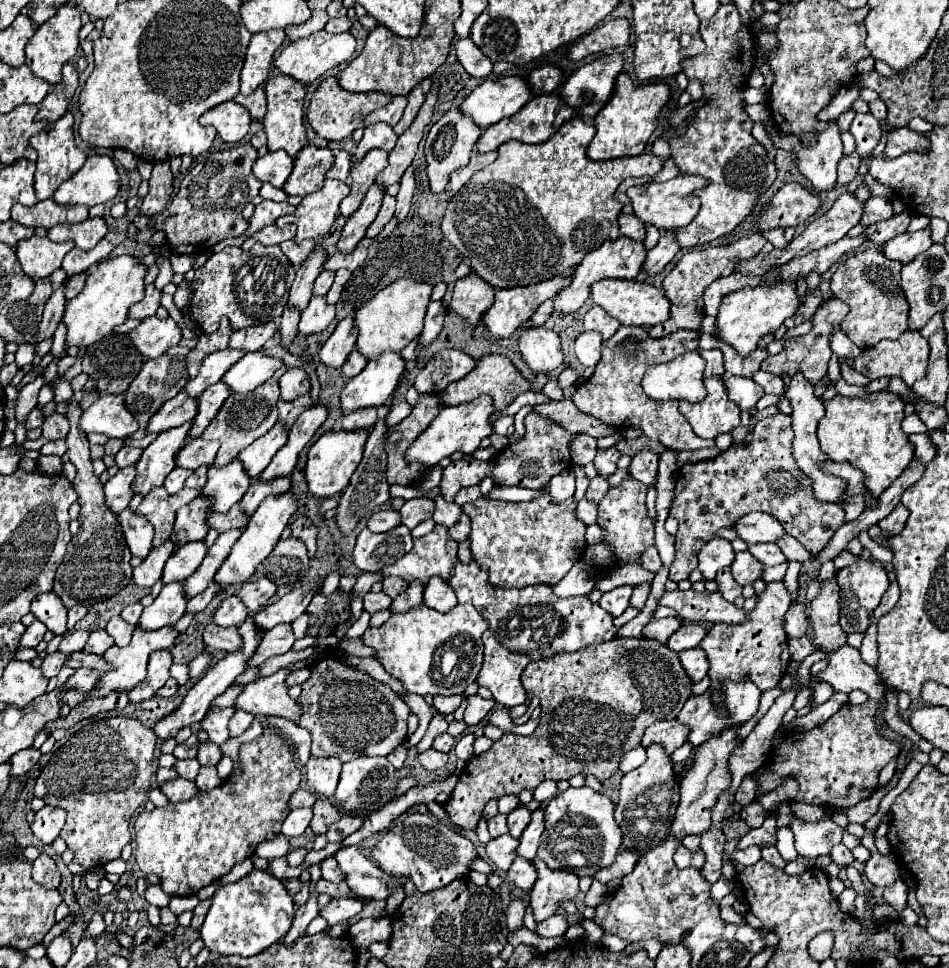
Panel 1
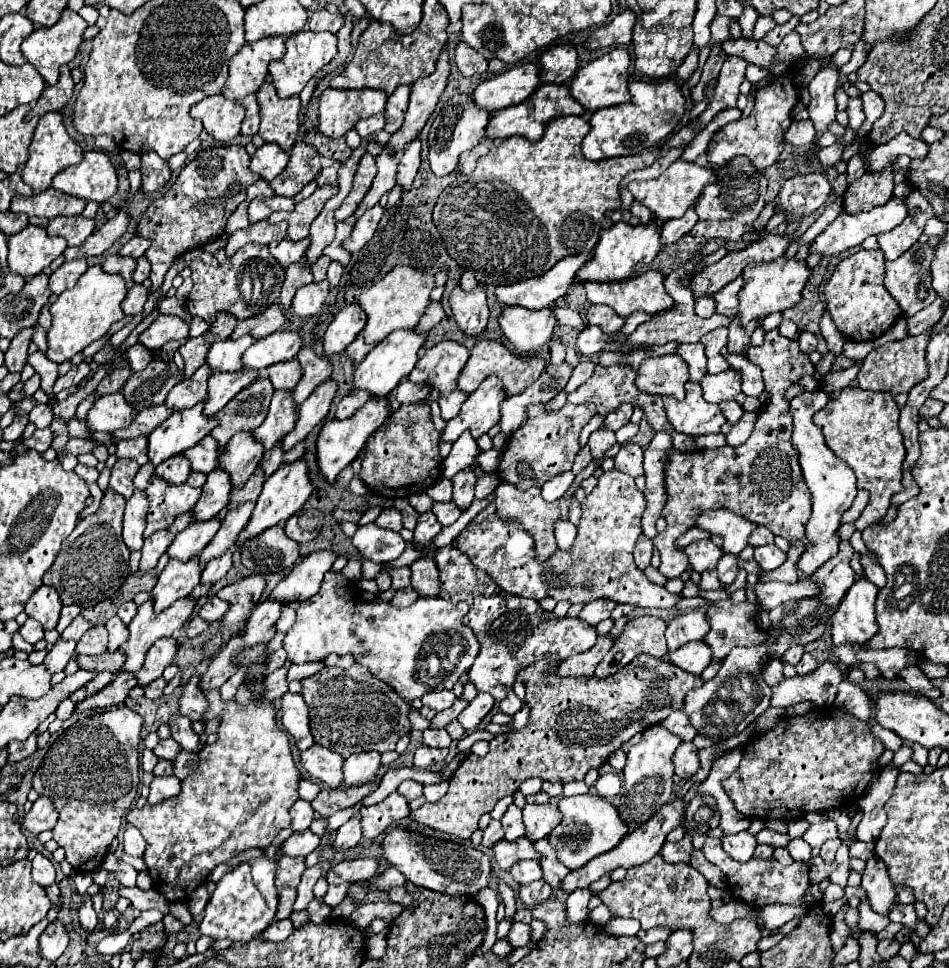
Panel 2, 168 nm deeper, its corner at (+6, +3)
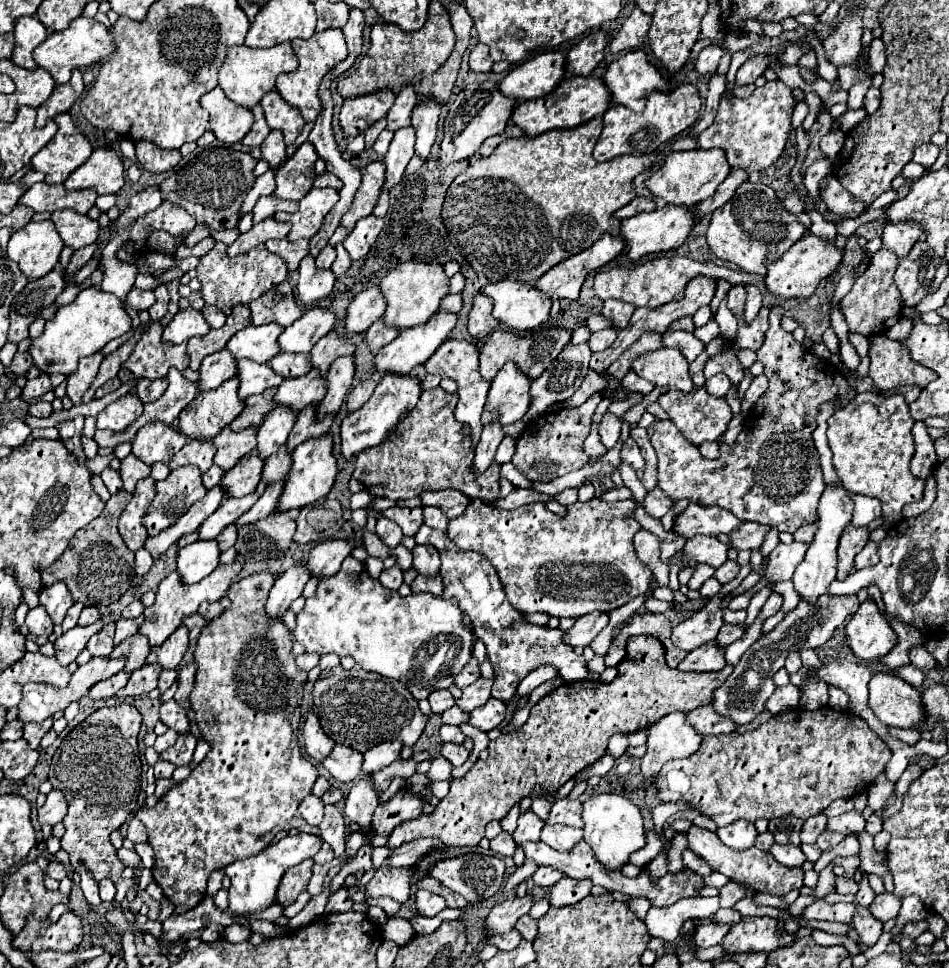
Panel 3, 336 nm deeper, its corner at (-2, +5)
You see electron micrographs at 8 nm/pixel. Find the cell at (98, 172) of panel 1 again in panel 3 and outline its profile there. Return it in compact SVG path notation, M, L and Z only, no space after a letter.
M97 148L93 154L65 180L67 190L95 188L97 194L117 194L125 184L125 170L117 152Z

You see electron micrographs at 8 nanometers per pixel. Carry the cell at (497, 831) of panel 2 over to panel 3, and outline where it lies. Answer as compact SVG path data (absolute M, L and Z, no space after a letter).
M501 832L499 836L495 836L495 838L491 840L491 850L493 850L495 854L501 854L501 856L513 856L515 848L517 848L517 844L513 842L511 834L507 834L507 832Z

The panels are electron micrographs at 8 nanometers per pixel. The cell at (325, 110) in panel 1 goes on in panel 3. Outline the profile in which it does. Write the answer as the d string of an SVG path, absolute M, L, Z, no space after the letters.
M391 90L371 92L359 98L345 98L339 114L339 124L343 128L343 134L349 138L365 132L373 122L377 122L389 112L393 100L395 94Z

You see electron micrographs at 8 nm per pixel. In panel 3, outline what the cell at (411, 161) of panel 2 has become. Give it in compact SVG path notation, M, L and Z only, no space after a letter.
M425 100L413 110L413 128L417 134L415 152L421 160L427 160L437 136L437 120L439 120L441 104L435 100Z

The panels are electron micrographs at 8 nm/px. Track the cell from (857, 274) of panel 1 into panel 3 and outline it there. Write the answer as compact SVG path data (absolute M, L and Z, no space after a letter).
M881 248L871 256L867 270L855 280L851 292L847 296L843 296L839 302L839 308L845 316L849 332L857 332L857 334L871 338L871 336L887 332L893 324L897 324L901 320L903 300L901 300L899 290L893 284L895 268L897 268L897 256L893 252Z

